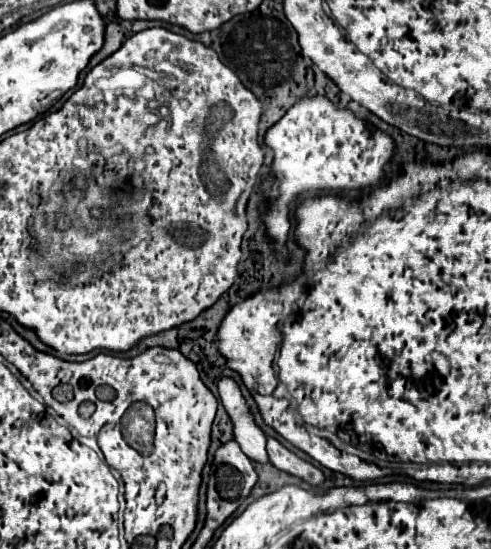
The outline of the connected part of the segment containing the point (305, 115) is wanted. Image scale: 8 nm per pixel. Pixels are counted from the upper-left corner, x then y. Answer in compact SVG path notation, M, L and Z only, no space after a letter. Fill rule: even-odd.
M304 97L298 105L294 105L274 127L268 129L266 133L266 145L274 151L274 161L272 161L272 171L278 177L280 183L280 195L270 203L268 215L266 215L266 227L268 227L268 237L274 243L274 249L282 245L288 239L290 231L290 203L294 197L302 191L316 191L316 189L332 189L332 191L342 191L342 189L362 189L362 187L372 187L376 185L382 175L384 175L384 165L394 153L394 141L376 129L370 129L370 125L362 119L358 119L352 111L348 109L338 109L332 101L326 97Z

